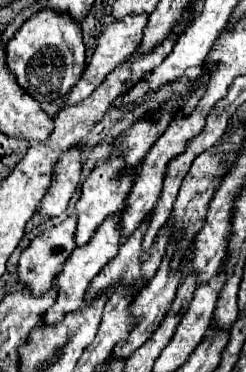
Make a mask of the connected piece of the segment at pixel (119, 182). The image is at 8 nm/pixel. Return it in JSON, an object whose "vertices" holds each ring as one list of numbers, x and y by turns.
{"vertices":[[110,157,104,163,96,165,92,169,92,173,88,175,88,179,82,183,82,193,80,199,76,201,76,211,78,211,78,229,74,233,74,243,86,245,94,235,96,229,102,225,102,221,110,215,114,215,120,205,124,205,124,197,128,195,128,185,132,185,132,173,120,173,124,167,124,161,120,161,120,157]]}

